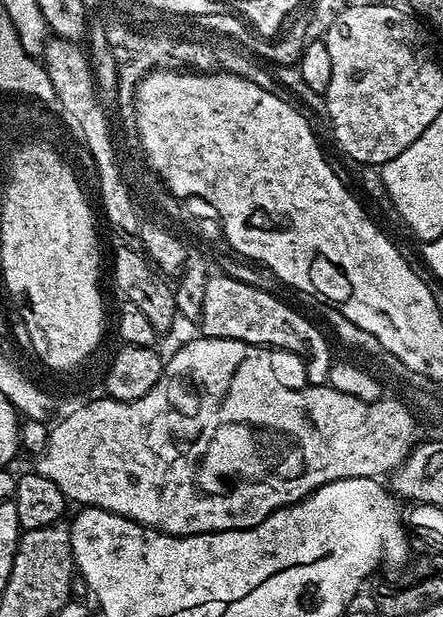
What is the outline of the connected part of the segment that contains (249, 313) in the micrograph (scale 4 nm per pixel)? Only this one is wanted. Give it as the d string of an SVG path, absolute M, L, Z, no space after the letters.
M219 272L219 275L208 277L207 287L205 288L205 308L201 319L202 337L204 338L228 338L229 340L241 340L254 346L272 348L276 346L279 350L292 350L295 354L300 354L307 361L306 381L313 386L328 385L330 370L333 365L331 350L327 347L327 342L323 339L323 334L306 318L303 314L298 314L291 306L286 306L270 290L259 290L257 287L251 287L241 280L233 279L230 275Z

